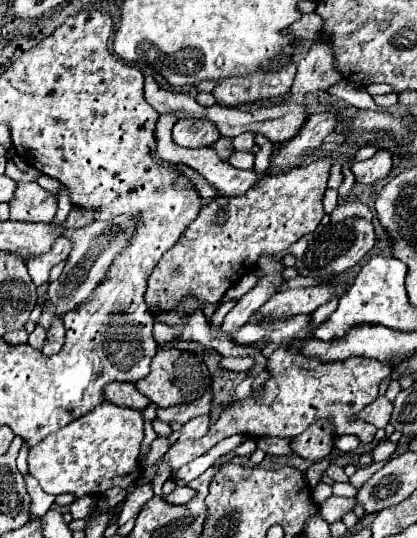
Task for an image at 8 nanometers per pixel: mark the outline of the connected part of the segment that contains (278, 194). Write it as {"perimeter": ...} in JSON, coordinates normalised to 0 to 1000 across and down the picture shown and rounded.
{"perimeter":[[[767,290],[724,312],[700,312],[686,327],[628,331],[576,368],[523,364],[484,383],[475,405],[360,509],[350,539],[360,580],[417,572],[451,543],[465,543],[480,561],[523,561],[561,524],[614,498],[624,472],[681,468],[729,435],[753,431],[772,409],[767,372],[787,349],[796,301],[796,290]]]}

